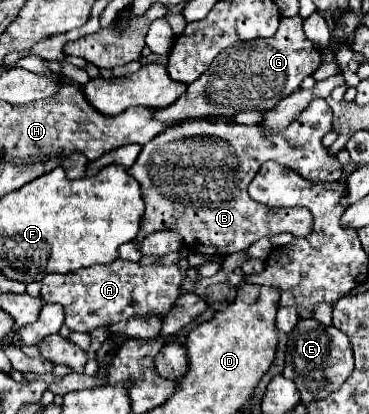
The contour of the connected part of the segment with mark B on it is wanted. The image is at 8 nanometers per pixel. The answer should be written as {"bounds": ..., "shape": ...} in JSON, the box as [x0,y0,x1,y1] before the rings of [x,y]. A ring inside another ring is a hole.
{"bounds":[128,98,344,256],"shape":[[[318,98],[282,132],[262,136],[262,130],[264,126],[260,124],[246,126],[236,122],[212,124],[208,120],[188,120],[164,130],[148,142],[128,170],[140,182],[146,202],[142,232],[176,230],[190,250],[218,256],[246,250],[256,240],[278,232],[308,236],[314,222],[308,208],[268,210],[268,206],[256,206],[248,196],[248,184],[268,156],[296,170],[310,182],[340,180],[344,174],[342,164],[336,154],[330,154],[322,144],[322,138],[332,130],[332,110],[326,100]]]}

